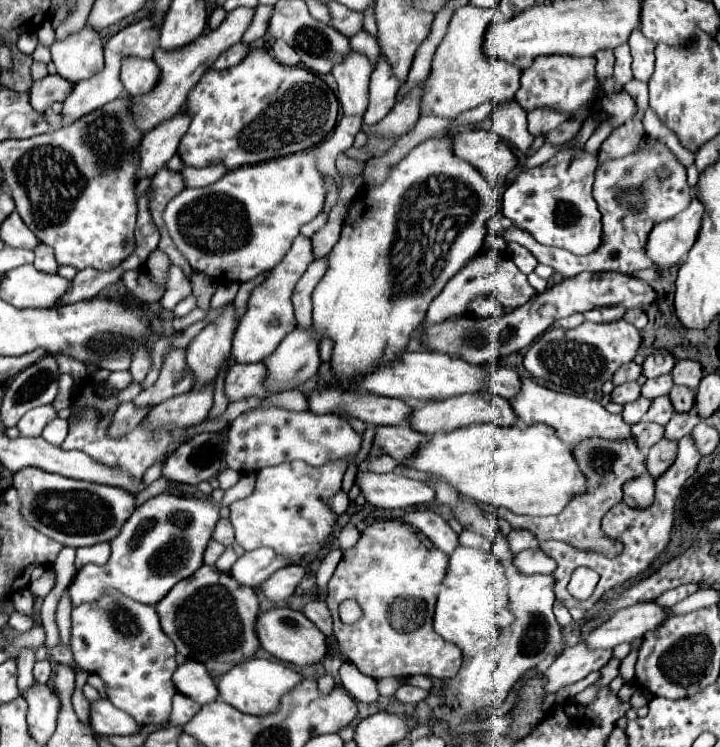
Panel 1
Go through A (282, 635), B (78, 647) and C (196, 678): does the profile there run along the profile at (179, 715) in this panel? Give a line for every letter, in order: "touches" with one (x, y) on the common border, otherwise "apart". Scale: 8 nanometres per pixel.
A: apart
B: touches (171, 706)
C: touches (189, 697)

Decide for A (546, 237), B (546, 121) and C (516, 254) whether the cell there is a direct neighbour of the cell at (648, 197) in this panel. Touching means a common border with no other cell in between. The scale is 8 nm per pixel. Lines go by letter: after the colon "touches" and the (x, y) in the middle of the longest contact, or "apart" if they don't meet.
A: touches (564, 247)
B: apart
C: touches (526, 248)

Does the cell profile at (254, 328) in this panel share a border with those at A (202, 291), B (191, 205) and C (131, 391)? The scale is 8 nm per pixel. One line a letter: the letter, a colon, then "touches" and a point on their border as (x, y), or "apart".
A: apart
B: touches (287, 252)
C: apart

